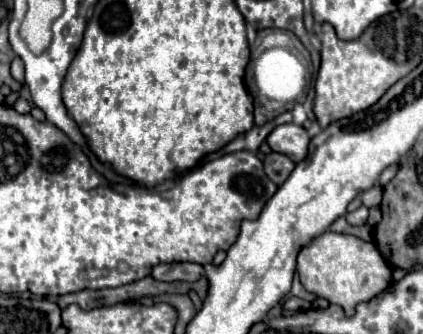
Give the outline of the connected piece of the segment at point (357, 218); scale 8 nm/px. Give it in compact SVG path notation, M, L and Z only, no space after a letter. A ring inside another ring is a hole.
M364 205L352 213L346 213L346 221L350 225L364 225L366 219L368 219L368 207L364 207Z

